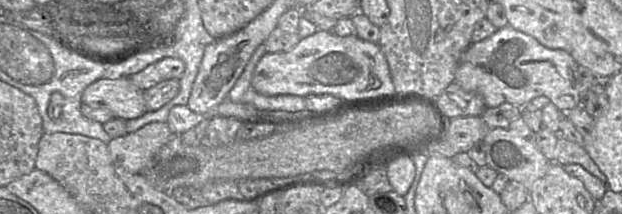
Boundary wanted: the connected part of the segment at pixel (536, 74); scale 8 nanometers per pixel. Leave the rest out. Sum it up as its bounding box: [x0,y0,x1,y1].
[455,25,581,111]

